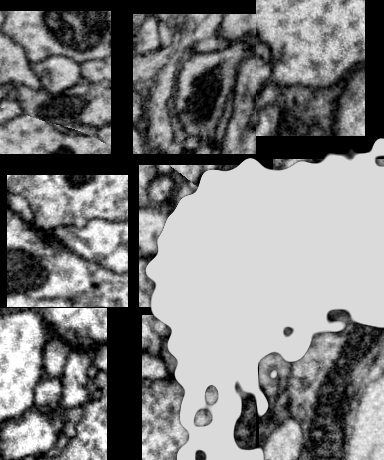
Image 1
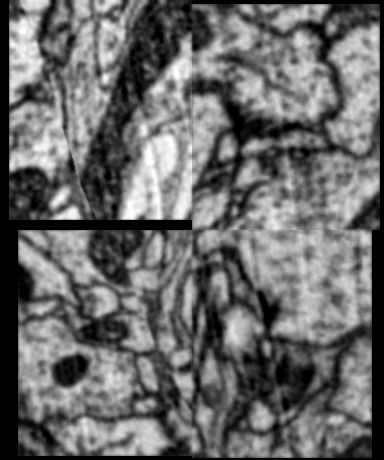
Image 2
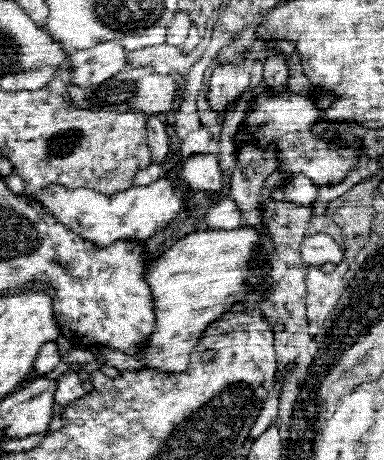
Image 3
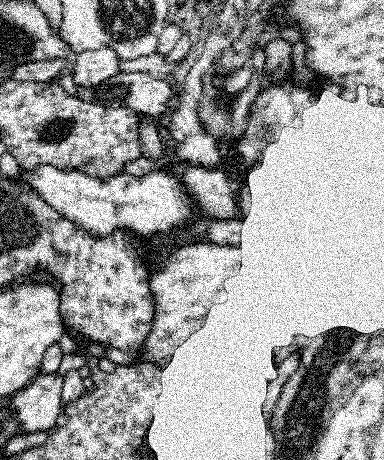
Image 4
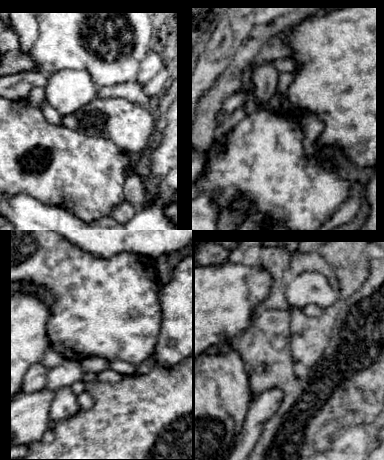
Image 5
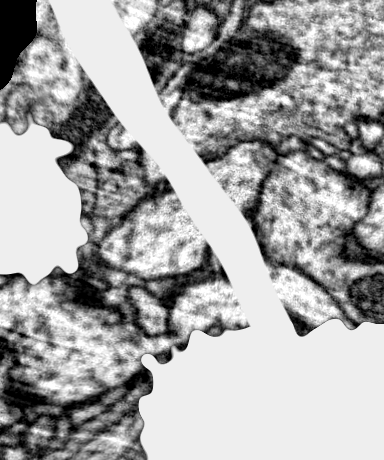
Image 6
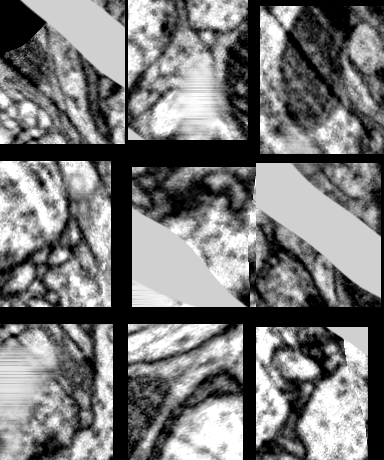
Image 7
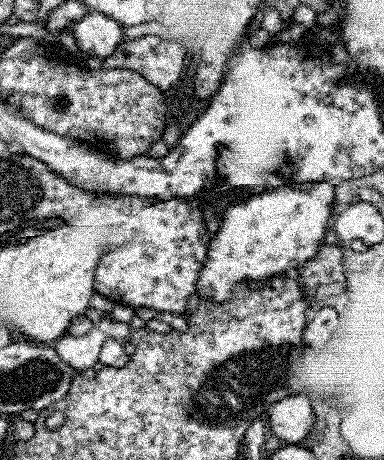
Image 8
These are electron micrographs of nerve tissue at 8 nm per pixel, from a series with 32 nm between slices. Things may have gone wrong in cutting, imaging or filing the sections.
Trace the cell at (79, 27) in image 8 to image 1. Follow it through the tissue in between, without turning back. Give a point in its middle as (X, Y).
(58, 74)

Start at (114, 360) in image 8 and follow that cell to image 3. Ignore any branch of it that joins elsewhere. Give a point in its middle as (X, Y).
(68, 388)

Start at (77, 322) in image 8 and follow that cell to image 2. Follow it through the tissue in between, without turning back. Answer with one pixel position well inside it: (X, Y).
(227, 147)

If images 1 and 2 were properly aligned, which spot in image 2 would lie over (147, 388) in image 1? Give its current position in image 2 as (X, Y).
(296, 159)

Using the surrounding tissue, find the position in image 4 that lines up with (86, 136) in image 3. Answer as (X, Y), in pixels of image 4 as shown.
(80, 125)

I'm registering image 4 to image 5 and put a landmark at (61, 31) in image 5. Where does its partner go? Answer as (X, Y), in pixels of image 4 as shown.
(84, 15)

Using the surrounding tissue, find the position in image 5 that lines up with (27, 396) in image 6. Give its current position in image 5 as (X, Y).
(287, 113)

